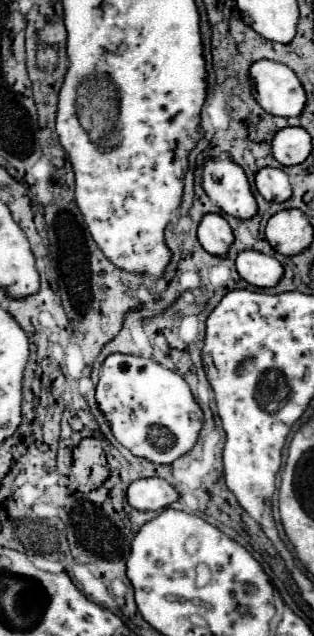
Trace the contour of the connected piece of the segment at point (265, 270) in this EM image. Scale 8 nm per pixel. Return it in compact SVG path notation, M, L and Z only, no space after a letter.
M241 251L235 259L235 267L241 279L245 279L253 287L275 287L277 279L281 279L281 263L261 251Z

